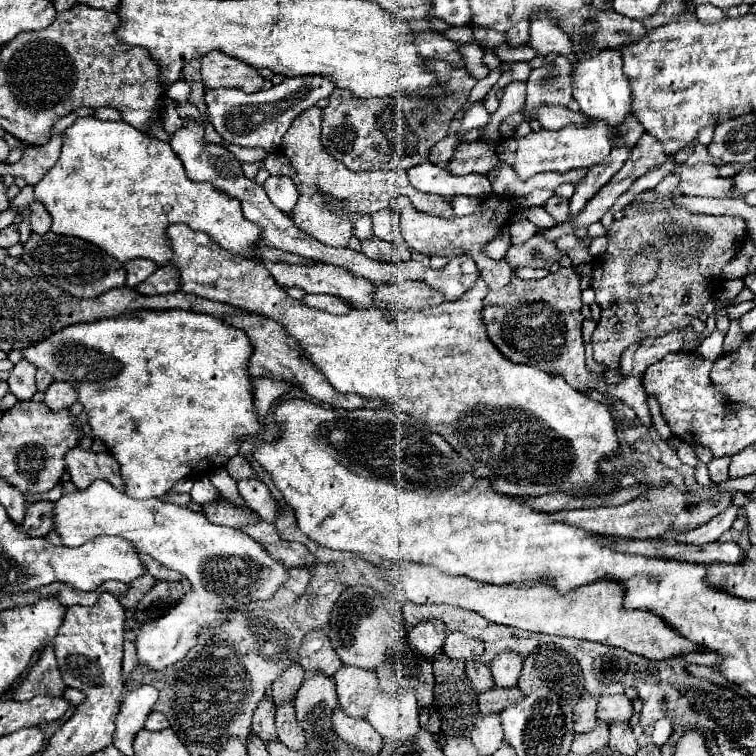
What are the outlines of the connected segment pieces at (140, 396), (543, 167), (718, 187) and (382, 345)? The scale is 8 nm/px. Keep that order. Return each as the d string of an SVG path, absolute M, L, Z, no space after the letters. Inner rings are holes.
M141 310L141 314L127 314L121 318L107 318L105 322L89 322L89 326L69 326L65 330L59 330L57 334L49 336L47 340L29 346L23 350L23 358L33 362L37 368L47 370L55 380L63 380L73 384L73 388L79 394L79 402L83 404L85 412L89 414L89 424L93 428L95 438L103 440L111 454L117 458L121 466L121 476L125 480L125 494L131 498L161 498L165 492L169 492L181 478L201 478L207 476L227 464L237 452L239 444L247 436L257 436L265 432L265 424L257 416L255 410L255 398L251 388L251 376L249 376L249 358L253 354L253 344L247 338L245 330L235 328L223 320L201 316L201 314L189 314L187 310Z
M589 120L589 124L585 126L571 124L551 132L546 129L529 132L527 136L519 138L513 170L519 174L519 178L531 178L539 172L567 172L573 168L589 168L607 158L607 154L611 152L609 132L611 128L601 120Z
M697 162L693 166L679 164L675 174L681 178L681 192L707 198L731 198L733 178L719 176L719 170L711 162Z
M173 224L169 226L167 230L167 236L171 240L171 248L175 252L175 258L171 260L179 270L181 270L181 290L189 292L189 294L197 294L201 298L207 298L207 300L215 300L215 302L225 302L225 304L231 304L231 306L237 306L237 308L243 308L243 310L249 310L253 314L261 314L261 316L267 316L267 318L273 318L277 322L281 322L285 326L285 330L299 340L301 344L301 350L305 352L305 356L327 376L327 380L339 390L339 392L355 392L355 394L361 394L365 398L381 398L389 408L393 408L395 412L405 412L409 416L415 416L419 418L419 422L427 424L429 430L441 434L465 460L469 460L475 468L475 474L477 476L485 476L493 482L493 488L501 494L509 494L509 496L543 496L543 494L553 494L553 492L571 492L571 490L579 490L581 494L585 494L587 490L591 488L597 488L601 490L603 488L603 474L599 472L599 460L605 460L609 456L613 456L617 450L619 450L619 442L617 442L617 434L615 434L615 420L611 416L611 412L607 410L605 404L601 402L595 402L591 400L589 396L585 396L583 392L571 388L565 378L561 378L559 374L549 374L545 370L539 370L539 368L533 368L533 366L523 366L523 364L513 364L509 362L495 346L493 342L489 340L487 336L487 326L483 322L483 298L487 296L489 288L485 286L485 282L479 278L477 284L473 286L473 290L469 290L469 294L463 294L459 300L455 302L443 302L439 306L433 306L433 308L425 308L425 310L419 310L419 312L409 312L409 314L397 314L393 318L387 318L381 314L381 310L377 308L385 308L383 304L375 302L373 296L375 296L375 284L365 280L365 278L359 278L359 276L353 276L349 270L343 270L339 266L331 266L331 264L313 264L313 266L303 266L303 264L285 264L285 262L275 262L271 264L271 270L267 272L265 264L259 262L259 260L251 260L251 258L243 258L239 254L233 254L225 248L221 248L219 244L213 242L213 238L205 232L195 232L191 230L189 226L185 224ZM281 286L297 286L301 288L303 292L307 294L331 294L331 296L337 296L341 300L345 300L353 310L347 312L347 314L341 314L341 316L333 316L329 312L321 312L321 310L315 310L315 308L309 308L305 304L301 304L299 300L293 300L289 298Z

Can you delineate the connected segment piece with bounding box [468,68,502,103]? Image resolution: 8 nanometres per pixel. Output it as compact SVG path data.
M498 68L494 71L491 71L484 79L478 81L474 88L471 90L468 101L473 103L484 100L489 91L497 83L501 74L502 71Z

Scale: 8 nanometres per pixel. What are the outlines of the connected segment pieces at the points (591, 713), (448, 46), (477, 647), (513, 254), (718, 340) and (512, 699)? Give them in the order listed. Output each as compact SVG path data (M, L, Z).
M587 694L587 696L579 698L579 702L575 706L575 716L573 716L575 734L585 734L585 732L593 730L593 726L597 724L595 706L597 706L597 700L593 696Z
M425 32L425 34L415 34L417 38L417 46L419 52L425 58L433 58L433 60L443 60L451 66L459 66L465 68L463 56L459 52L459 44L447 40L443 34L439 32Z
M447 632L443 652L455 660L477 660L483 654L483 642L475 638L465 638L461 632Z
M533 236L523 244L513 244L505 260L509 266L519 268L519 266L531 266L531 268L549 268L553 262L557 262L563 256L563 252L553 244L547 242L541 236Z
M715 330L715 332L711 332L701 344L699 344L699 348L697 348L697 354L699 356L703 356L703 358L707 358L707 360L717 360L719 356L721 356L721 346L723 346L723 338L725 338L725 334L723 332L719 332L719 330Z
M491 688L491 690L487 690L485 694L479 696L479 710L481 710L481 714L497 714L505 706L517 704L521 700L523 700L523 694L521 694L519 688L513 688L513 690Z

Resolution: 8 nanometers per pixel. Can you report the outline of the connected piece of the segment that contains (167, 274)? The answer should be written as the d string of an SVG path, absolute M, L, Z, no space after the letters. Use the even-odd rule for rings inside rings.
M167 264L163 268L157 268L143 284L139 284L135 290L141 294L153 296L153 294L169 294L179 290L179 270L173 264Z

